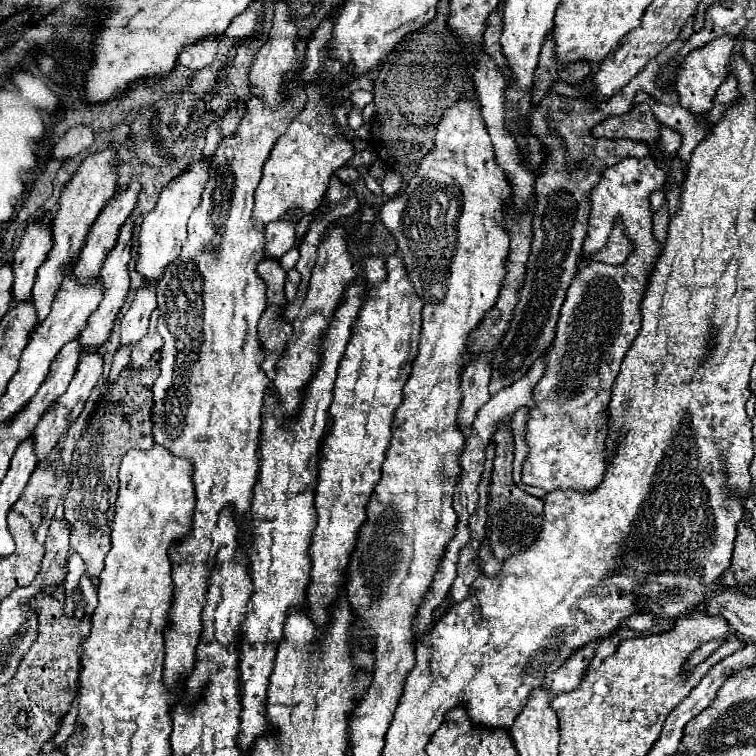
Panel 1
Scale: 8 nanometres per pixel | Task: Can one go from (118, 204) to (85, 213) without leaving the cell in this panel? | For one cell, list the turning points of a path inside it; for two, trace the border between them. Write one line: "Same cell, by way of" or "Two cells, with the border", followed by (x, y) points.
Two cells, with the border (76, 261), (79, 259), (81, 249), (84, 247), (85, 237), (88, 235), (90, 226), (100, 215), (108, 200), (116, 194)

